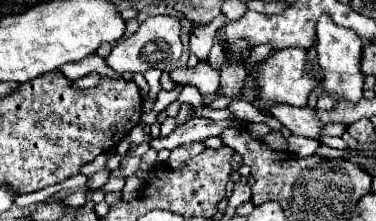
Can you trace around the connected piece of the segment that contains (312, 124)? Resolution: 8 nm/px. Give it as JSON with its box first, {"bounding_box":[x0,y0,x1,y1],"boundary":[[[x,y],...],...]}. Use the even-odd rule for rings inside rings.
{"bounding_box":[270,104,324,142],"boundary":[[[276,104],[270,108],[294,136],[304,136],[304,138],[314,138],[320,142],[322,138],[322,128],[324,124],[318,120],[316,110],[304,106],[304,108],[292,108],[288,104]]]}

